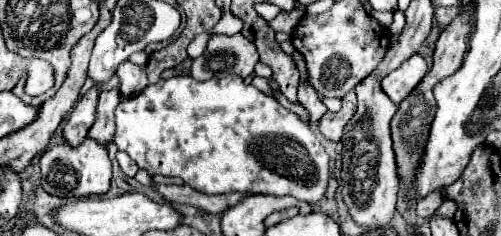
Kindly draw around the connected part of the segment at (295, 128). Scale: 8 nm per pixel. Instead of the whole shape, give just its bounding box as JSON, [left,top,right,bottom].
[114,75,330,203]

